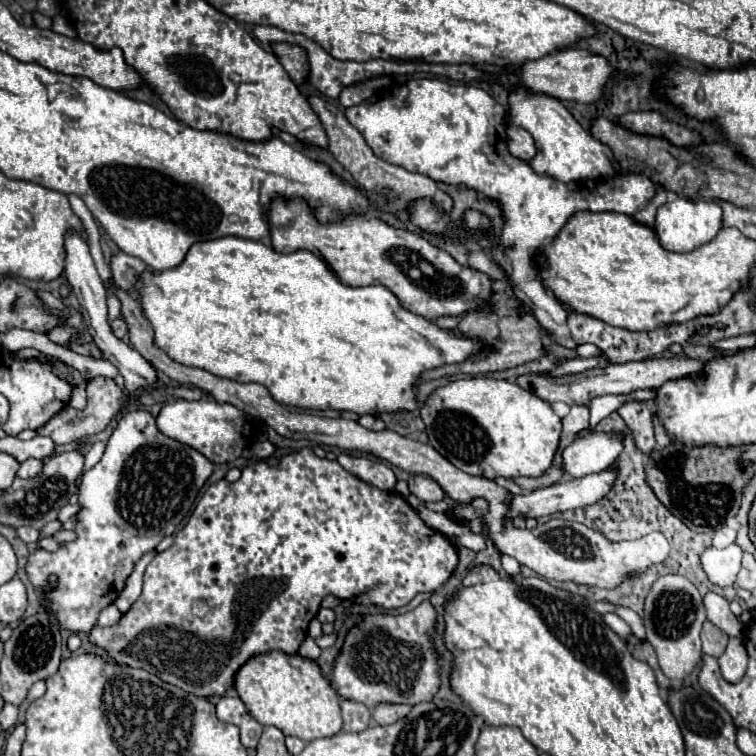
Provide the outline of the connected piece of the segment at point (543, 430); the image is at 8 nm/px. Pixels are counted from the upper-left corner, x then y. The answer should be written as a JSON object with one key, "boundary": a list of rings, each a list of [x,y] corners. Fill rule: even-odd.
{"boundary":[[[470,378],[438,388],[420,410],[428,444],[458,470],[484,478],[542,476],[558,452],[562,420],[546,400],[508,380]]]}

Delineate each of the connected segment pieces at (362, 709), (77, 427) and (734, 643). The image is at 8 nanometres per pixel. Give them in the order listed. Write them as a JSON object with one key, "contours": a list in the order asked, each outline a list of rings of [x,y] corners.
{"contours":[[[[340,700],[342,708],[342,720],[344,720],[344,732],[360,732],[368,728],[370,722],[370,712],[364,704],[354,702],[354,700]]],[[[96,376],[88,382],[86,386],[86,392],[88,392],[88,404],[84,408],[84,412],[76,412],[72,406],[64,408],[64,412],[56,414],[46,426],[42,426],[38,430],[38,434],[42,436],[50,436],[52,440],[56,440],[56,444],[66,444],[66,442],[76,442],[84,436],[90,436],[90,434],[98,434],[102,432],[110,420],[120,412],[122,408],[122,402],[126,400],[124,392],[116,386],[116,382],[112,378],[106,378],[106,376]]],[[[730,638],[726,652],[718,658],[718,664],[720,664],[722,676],[728,682],[740,680],[740,676],[744,676],[744,672],[746,672],[746,664],[748,664],[744,642],[740,638]]]]}

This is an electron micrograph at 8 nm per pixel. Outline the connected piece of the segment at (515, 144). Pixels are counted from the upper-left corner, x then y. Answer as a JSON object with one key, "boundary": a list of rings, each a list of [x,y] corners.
{"boundary":[[[514,124],[508,126],[508,150],[522,160],[532,160],[538,152],[534,138],[524,128]]]}

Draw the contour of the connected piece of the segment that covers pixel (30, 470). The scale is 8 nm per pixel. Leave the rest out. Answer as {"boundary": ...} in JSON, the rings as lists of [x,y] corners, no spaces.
{"boundary":[[[28,458],[28,460],[20,466],[18,476],[20,476],[20,478],[34,478],[34,476],[40,474],[42,466],[44,466],[44,464],[42,464],[40,460],[36,460],[36,458]]]}

